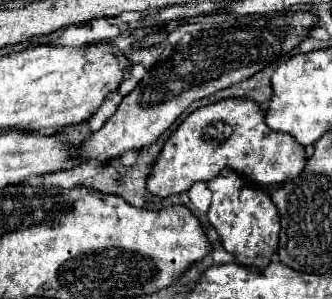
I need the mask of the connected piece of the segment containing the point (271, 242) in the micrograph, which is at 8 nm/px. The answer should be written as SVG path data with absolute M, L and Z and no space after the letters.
M226 168L218 178L208 182L208 188L214 192L208 220L216 228L224 250L232 252L236 260L244 266L266 268L270 256L278 248L278 234L280 234L280 214L276 204L268 198L266 192L256 190L254 186L246 184L238 172Z

